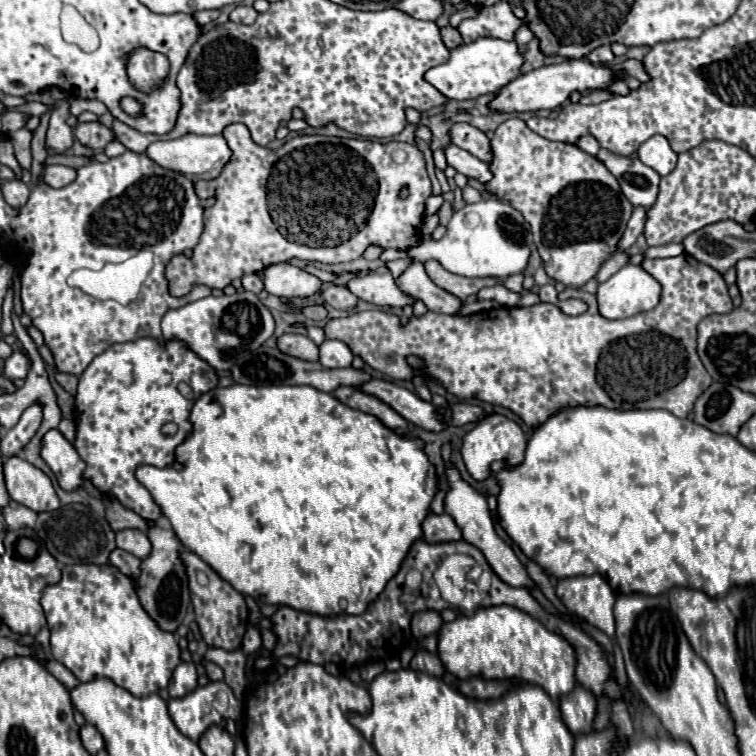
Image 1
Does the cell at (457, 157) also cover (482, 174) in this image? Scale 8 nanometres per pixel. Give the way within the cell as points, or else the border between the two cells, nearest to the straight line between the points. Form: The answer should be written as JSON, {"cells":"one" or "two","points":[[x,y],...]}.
{"cells":"one","points":[[470,163]]}

